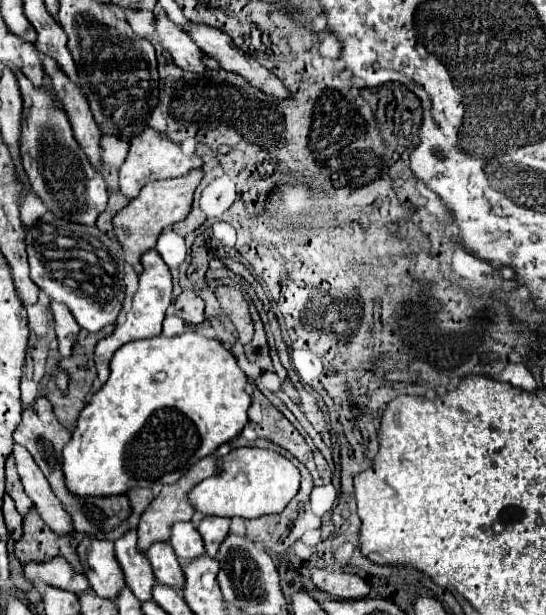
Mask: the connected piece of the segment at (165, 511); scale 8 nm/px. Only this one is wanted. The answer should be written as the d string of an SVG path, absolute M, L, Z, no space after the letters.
M207 456L207 458L201 458L191 470L187 470L187 474L183 474L183 478L179 478L175 484L167 484L167 486L163 486L163 490L161 490L161 494L149 504L149 508L143 512L143 516L141 516L141 522L139 522L139 528L137 528L137 536L139 536L139 540L137 540L137 550L139 552L147 552L147 548L151 546L151 544L155 544L155 542L169 542L169 538L171 538L171 526L175 524L175 522L187 522L187 520L191 520L191 516L193 516L193 506L189 504L189 500L187 500L187 494L189 494L189 490L195 486L195 484L199 484L201 480L205 480L205 478L209 478L213 472L215 472L215 466L217 464L217 460L213 458L213 456Z

